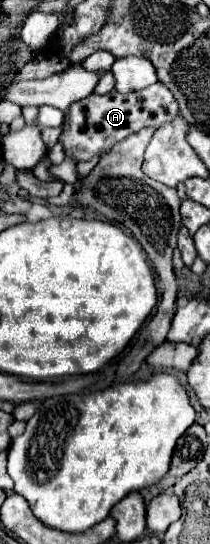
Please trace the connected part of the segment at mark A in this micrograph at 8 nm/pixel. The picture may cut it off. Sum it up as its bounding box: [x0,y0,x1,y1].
[59,82,179,162]

